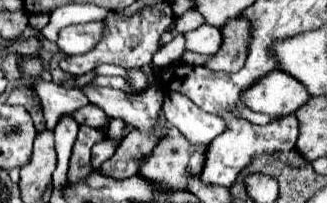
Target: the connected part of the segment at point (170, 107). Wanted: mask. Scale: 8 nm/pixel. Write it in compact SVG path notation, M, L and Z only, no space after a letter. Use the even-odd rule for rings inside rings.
M167 93L163 111L167 123L179 129L179 133L193 145L209 145L219 133L225 131L225 125L217 115L201 111L193 101L183 97L181 93Z

